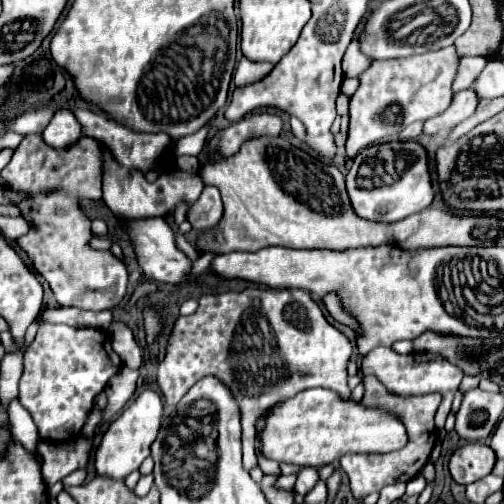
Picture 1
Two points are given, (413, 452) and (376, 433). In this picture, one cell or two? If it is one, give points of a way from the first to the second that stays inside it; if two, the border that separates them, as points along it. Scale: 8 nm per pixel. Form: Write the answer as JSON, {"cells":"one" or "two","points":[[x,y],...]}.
{"cells":"two","points":[[337,464],[341,456],[348,453],[387,453],[400,450],[408,444],[406,426],[398,417],[382,409],[370,409],[361,404]]}

